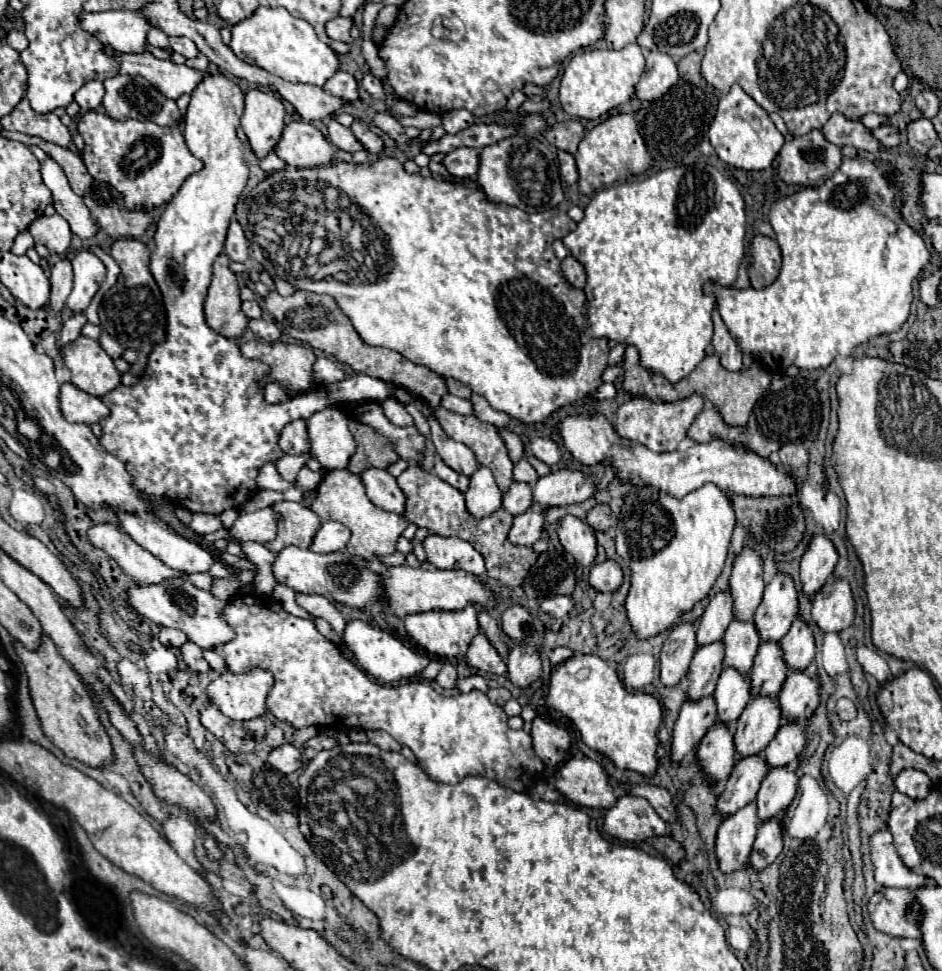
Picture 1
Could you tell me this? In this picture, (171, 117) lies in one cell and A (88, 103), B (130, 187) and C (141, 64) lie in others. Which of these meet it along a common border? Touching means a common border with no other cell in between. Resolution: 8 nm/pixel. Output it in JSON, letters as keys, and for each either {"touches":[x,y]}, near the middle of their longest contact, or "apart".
{"A":{"touches":[104,92]},"B":{"touches":[141,120]},"C":{"touches":[150,83]}}

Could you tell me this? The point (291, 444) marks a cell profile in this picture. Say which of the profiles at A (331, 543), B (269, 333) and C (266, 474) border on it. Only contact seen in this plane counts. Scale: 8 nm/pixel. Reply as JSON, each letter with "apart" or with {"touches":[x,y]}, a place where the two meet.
{"A":"apart","B":"apart","C":"apart"}

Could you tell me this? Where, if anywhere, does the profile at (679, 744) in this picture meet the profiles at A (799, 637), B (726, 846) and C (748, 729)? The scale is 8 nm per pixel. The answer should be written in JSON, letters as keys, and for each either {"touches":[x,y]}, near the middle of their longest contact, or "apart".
{"A":"apart","B":"apart","C":"apart"}

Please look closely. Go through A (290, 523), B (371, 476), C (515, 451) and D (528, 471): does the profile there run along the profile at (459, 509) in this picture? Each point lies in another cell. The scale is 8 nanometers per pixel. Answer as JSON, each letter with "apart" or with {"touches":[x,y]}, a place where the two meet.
{"A":"apart","B":{"touches":[403,494]},"C":"apart","D":"apart"}

